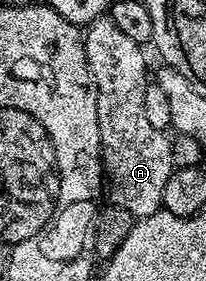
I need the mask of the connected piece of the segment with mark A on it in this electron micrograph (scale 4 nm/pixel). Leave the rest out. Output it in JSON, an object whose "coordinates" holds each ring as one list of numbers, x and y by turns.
{"coordinates":[[101,16,88,23,84,34,84,51,88,67,96,81,98,92,98,132,100,133,100,161,104,164,106,186,112,189,111,205,126,208,133,219,139,220,157,214,164,205,162,192,166,192,166,180,170,180,173,172,172,143,169,135,163,130,150,125,146,120,145,97,146,88,150,85,148,78,148,62,144,59,145,47,139,42,130,40,118,24,114,24,111,16]]}

